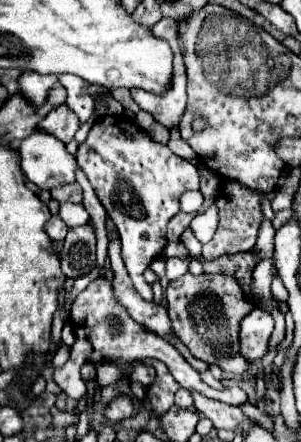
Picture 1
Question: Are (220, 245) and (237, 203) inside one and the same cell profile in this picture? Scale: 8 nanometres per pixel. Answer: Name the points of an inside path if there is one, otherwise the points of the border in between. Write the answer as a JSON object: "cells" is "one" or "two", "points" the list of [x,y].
{"cells":"one","points":[[240,229]]}

